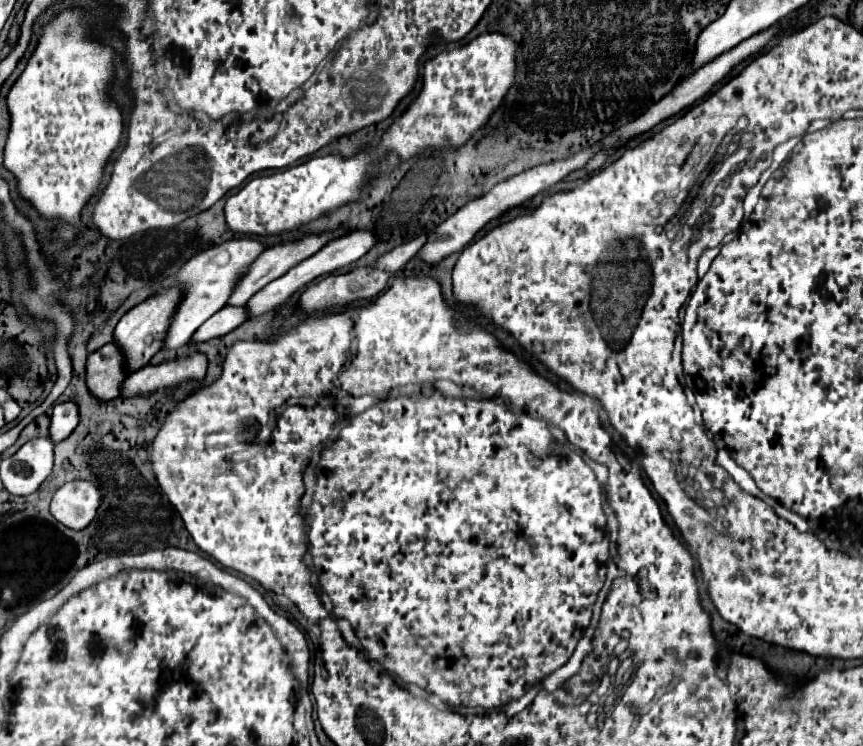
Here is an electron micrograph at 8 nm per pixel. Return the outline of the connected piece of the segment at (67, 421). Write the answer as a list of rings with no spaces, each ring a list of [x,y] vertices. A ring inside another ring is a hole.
[[[63,402],[53,408],[51,418],[51,440],[59,442],[65,440],[79,424],[79,412],[75,402]]]

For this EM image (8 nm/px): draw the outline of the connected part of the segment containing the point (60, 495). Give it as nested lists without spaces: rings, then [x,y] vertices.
[[[73,480],[63,484],[53,500],[51,514],[67,528],[83,530],[95,518],[97,508],[101,506],[101,486],[93,480]]]

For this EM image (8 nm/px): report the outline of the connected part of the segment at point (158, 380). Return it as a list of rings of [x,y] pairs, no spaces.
[[[199,350],[185,358],[165,360],[157,366],[147,364],[145,368],[127,376],[121,386],[121,396],[141,396],[147,392],[155,392],[167,386],[179,386],[187,380],[201,382],[207,372],[207,356]]]

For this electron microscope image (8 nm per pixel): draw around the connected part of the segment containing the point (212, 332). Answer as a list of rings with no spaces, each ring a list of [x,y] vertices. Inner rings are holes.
[[[225,306],[221,308],[221,312],[215,312],[213,318],[209,318],[205,324],[201,324],[201,328],[193,334],[191,342],[199,344],[217,336],[225,336],[237,326],[241,326],[247,318],[247,306]]]

